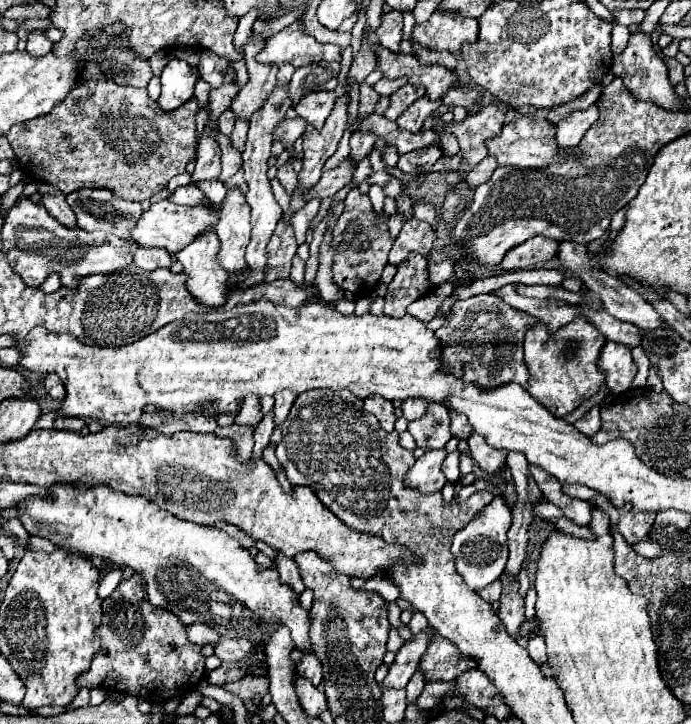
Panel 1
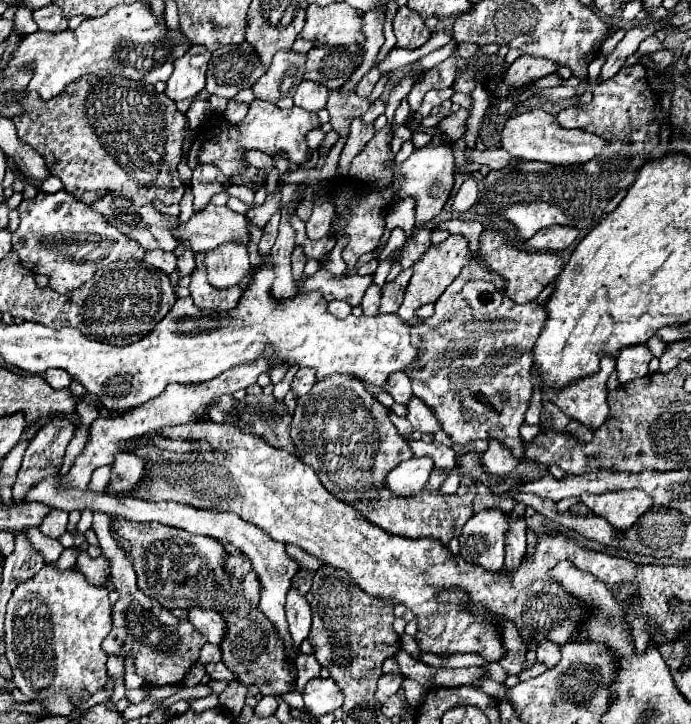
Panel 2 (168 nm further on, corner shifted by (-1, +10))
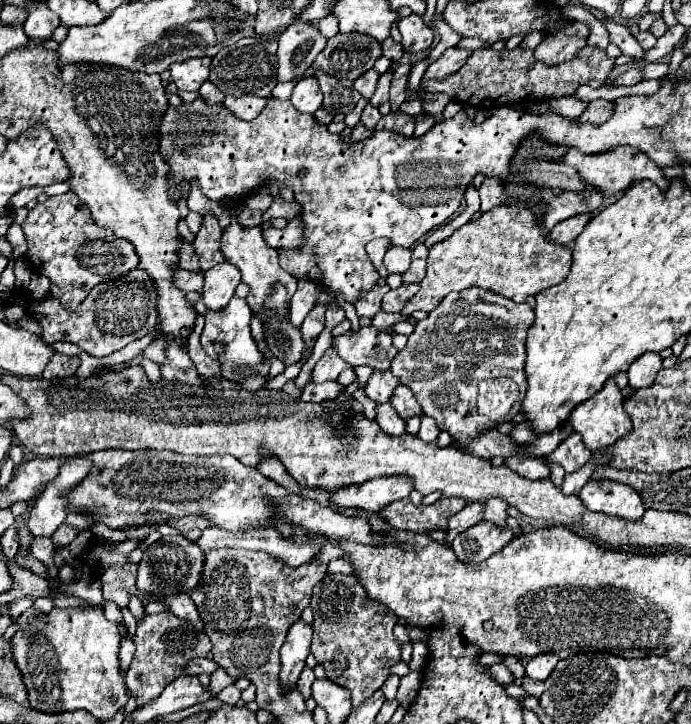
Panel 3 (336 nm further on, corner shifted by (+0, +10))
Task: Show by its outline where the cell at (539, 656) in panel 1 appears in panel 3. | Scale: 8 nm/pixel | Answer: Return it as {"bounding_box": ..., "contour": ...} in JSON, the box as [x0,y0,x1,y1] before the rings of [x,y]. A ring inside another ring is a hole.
{"bounding_box":[526,653,558,681],"contour":[[[544,653],[544,655],[538,655],[534,659],[528,661],[526,665],[526,675],[534,681],[546,681],[548,675],[554,671],[558,663],[558,657],[554,657],[552,653]]]}

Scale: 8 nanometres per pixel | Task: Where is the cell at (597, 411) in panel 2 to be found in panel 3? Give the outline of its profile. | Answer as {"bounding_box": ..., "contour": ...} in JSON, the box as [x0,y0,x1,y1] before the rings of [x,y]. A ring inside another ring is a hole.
{"bounding_box":[568,379,632,453],"contour":[[[610,379],[606,383],[606,389],[602,389],[602,393],[596,393],[588,401],[584,401],[584,405],[578,405],[574,409],[574,413],[570,415],[570,421],[568,423],[582,435],[582,441],[586,443],[586,447],[592,453],[598,451],[598,449],[604,449],[604,447],[614,445],[618,439],[626,437],[632,431],[632,419],[624,411],[624,397],[622,397],[620,389],[616,387],[616,381],[614,379]]]}

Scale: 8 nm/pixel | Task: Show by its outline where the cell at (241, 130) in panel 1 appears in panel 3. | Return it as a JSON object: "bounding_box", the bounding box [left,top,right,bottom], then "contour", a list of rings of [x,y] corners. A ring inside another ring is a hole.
{"bounding_box":[224,95,266,119],"contour":[[[228,95],[224,99],[224,105],[240,119],[254,119],[260,115],[260,111],[266,107],[266,99],[260,99],[260,97],[250,97],[250,95],[242,95],[242,97],[232,97]]]}

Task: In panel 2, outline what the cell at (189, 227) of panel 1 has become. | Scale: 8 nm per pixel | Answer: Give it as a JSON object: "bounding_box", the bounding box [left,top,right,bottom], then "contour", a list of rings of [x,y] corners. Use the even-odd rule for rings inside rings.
{"bounding_box":[171,203,249,251],"contour":[[[213,203],[193,213],[185,225],[177,223],[171,233],[177,241],[189,243],[193,251],[211,251],[213,247],[227,241],[249,241],[245,215],[239,215],[229,207],[217,207]]]}

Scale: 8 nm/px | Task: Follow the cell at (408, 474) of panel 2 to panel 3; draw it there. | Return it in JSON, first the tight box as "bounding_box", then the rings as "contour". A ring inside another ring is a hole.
{"bounding_box":[328,477,412,513],"contour":[[[378,477],[378,481],[366,481],[362,485],[348,485],[328,499],[334,507],[364,509],[378,513],[386,505],[398,499],[406,499],[412,487],[406,477]]]}

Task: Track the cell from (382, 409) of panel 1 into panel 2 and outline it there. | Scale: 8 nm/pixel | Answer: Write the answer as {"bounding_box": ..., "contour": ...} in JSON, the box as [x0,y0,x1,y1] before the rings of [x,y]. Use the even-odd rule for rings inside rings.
{"bounding_box":[389,409,414,438],"contour":[[[389,409],[389,415],[391,415],[391,421],[397,428],[400,435],[408,438],[414,437],[414,435],[412,435],[413,428],[411,427],[411,424],[409,423],[407,418],[395,415],[395,413],[391,411],[391,409]],[[403,421],[405,421],[405,423],[403,423]]]}

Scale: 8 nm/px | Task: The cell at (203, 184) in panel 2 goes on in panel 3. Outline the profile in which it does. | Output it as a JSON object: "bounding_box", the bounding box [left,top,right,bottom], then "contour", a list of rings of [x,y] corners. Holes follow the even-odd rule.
{"bounding_box":[194,215,226,271],"contour":[[[204,215],[204,223],[194,241],[194,251],[200,259],[202,271],[208,271],[226,261],[226,257],[220,251],[220,237],[222,229],[218,225],[218,219],[214,215]]]}

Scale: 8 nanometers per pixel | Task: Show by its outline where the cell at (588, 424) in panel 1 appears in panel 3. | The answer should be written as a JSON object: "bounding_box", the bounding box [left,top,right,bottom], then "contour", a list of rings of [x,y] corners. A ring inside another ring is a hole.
{"bounding_box":[546,433,592,473],"contour":[[[578,433],[570,435],[566,441],[562,441],[556,451],[552,451],[546,461],[548,463],[558,463],[566,469],[566,473],[574,473],[578,471],[584,463],[588,463],[588,459],[592,457],[592,451],[586,449],[586,445],[582,443],[582,437]]]}

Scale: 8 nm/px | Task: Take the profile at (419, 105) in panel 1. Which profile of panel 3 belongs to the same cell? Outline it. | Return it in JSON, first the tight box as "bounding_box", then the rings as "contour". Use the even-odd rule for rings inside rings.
{"bounding_box":[424,47,472,81],"contour":[[[452,47],[452,49],[446,49],[440,59],[436,59],[434,63],[430,63],[428,71],[424,73],[424,81],[426,79],[442,79],[450,73],[456,73],[464,63],[466,59],[472,55],[472,51],[466,51],[466,49],[458,49],[458,47]]]}

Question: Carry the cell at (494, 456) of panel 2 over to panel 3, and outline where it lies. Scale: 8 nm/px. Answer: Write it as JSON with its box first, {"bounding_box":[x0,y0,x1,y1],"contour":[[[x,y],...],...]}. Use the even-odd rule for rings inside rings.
{"bounding_box":[506,457,550,481],"contour":[[[512,457],[506,461],[506,465],[520,473],[522,477],[528,477],[532,481],[538,481],[538,479],[548,479],[550,477],[550,465],[540,459],[540,457]]]}

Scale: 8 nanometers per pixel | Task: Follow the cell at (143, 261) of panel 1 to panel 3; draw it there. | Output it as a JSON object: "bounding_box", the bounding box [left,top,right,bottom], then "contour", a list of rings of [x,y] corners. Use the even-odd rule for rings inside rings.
{"bounding_box":[174,269,204,293],"contour":[[[178,269],[178,277],[174,277],[174,283],[184,293],[190,293],[190,291],[200,293],[204,289],[204,277],[200,273],[190,273],[190,271],[184,271],[184,269]]]}

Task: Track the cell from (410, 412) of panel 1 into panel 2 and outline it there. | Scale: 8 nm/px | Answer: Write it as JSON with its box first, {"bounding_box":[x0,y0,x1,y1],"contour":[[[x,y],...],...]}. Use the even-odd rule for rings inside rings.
{"bounding_box":[385,373,413,405],"contour":[[[395,373],[395,377],[391,377],[391,381],[385,385],[385,391],[391,393],[395,403],[401,403],[401,405],[407,405],[409,399],[413,397],[411,381],[405,373]]]}

